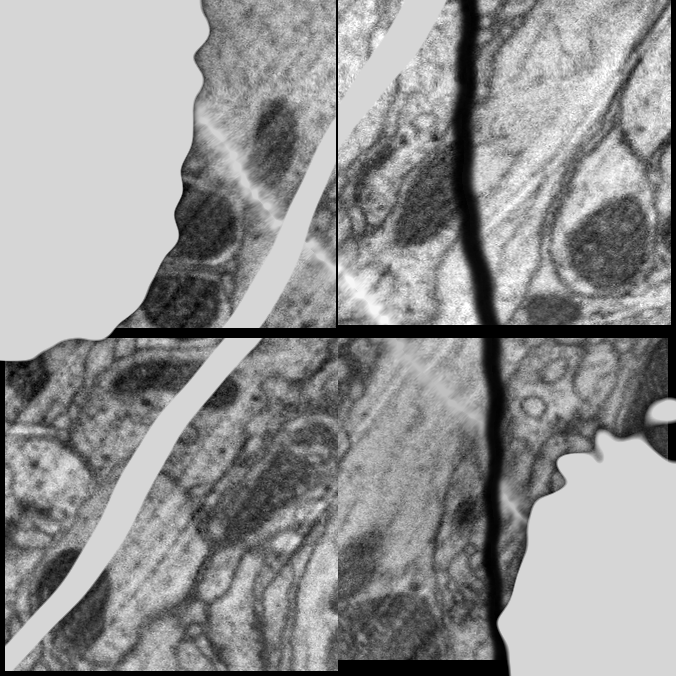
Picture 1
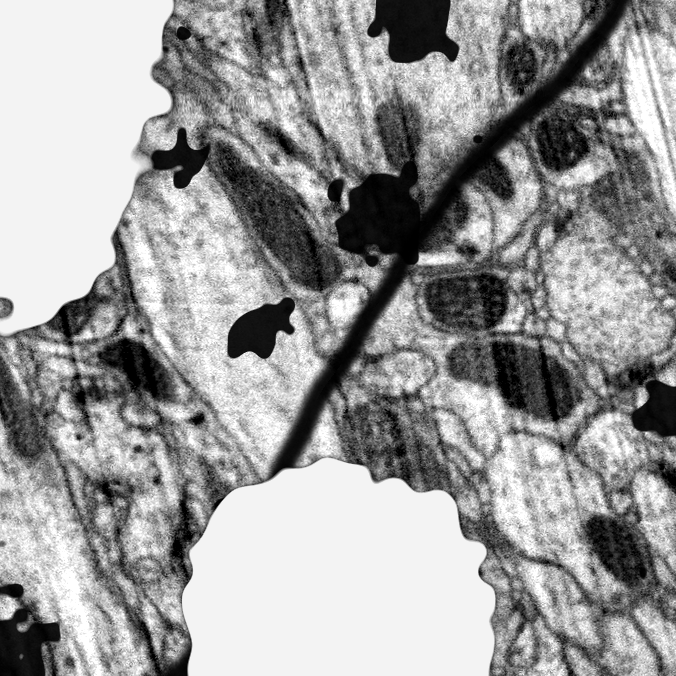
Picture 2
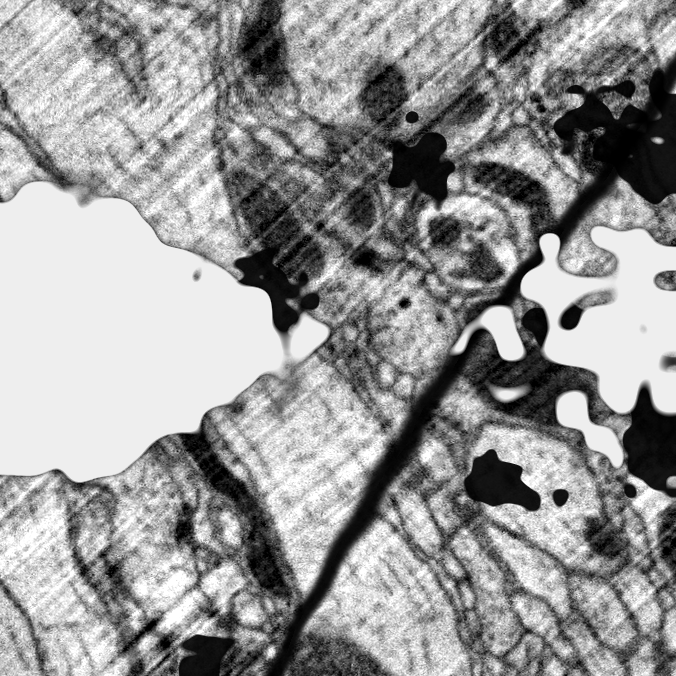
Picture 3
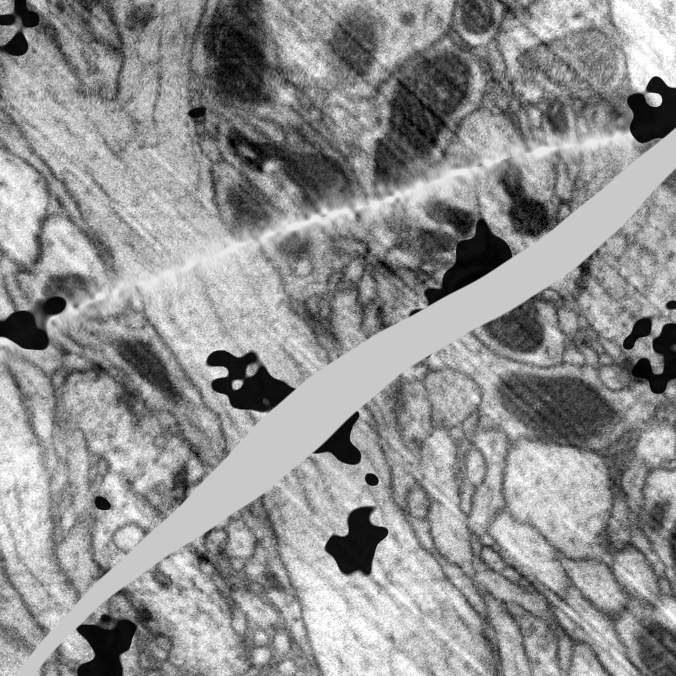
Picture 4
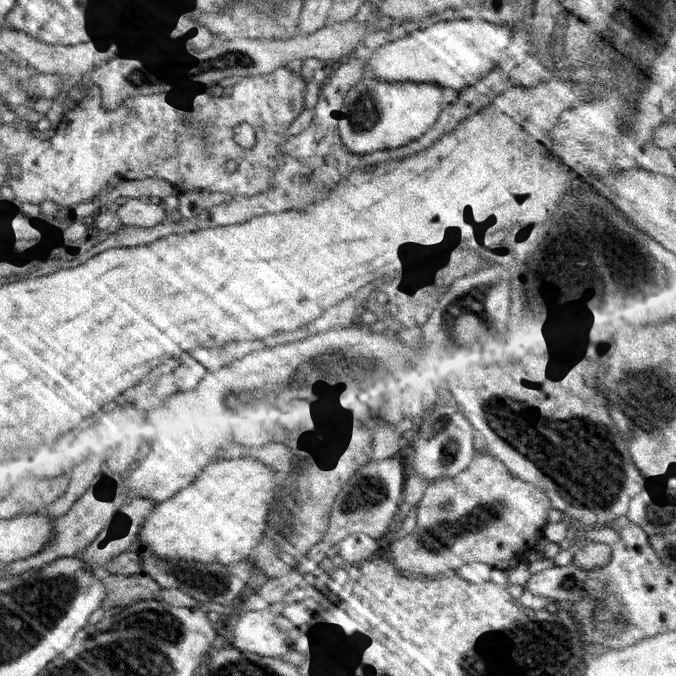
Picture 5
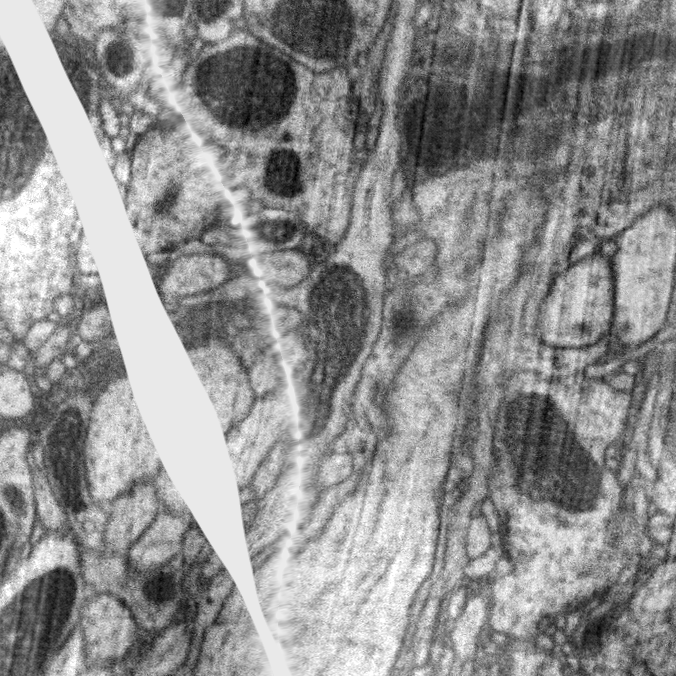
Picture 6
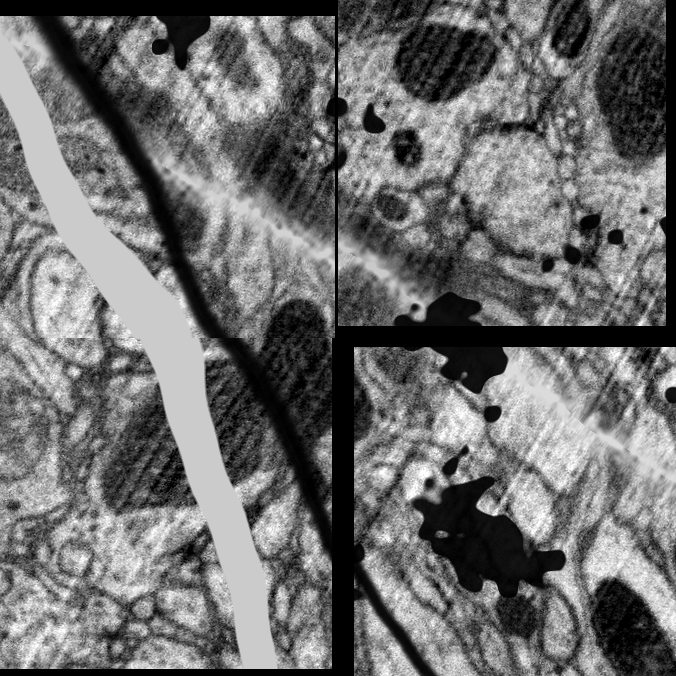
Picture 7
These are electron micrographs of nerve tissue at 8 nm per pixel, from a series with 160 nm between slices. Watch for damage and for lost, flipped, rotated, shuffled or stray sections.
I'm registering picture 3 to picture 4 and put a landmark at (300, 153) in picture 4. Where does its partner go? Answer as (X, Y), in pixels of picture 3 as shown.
(326, 168)

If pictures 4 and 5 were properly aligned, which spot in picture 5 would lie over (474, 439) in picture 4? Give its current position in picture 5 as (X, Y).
(258, 435)

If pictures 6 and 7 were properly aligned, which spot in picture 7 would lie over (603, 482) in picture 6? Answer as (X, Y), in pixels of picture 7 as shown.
(94, 484)

